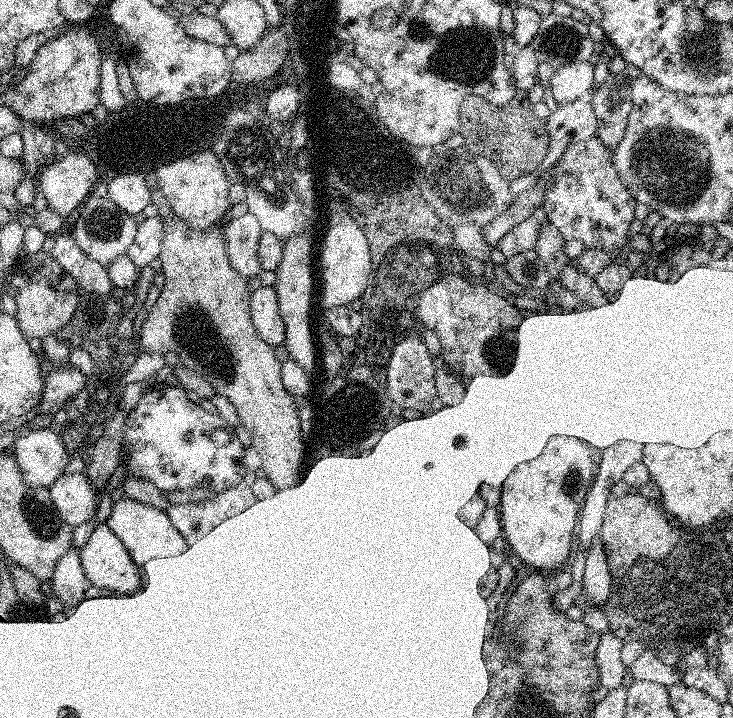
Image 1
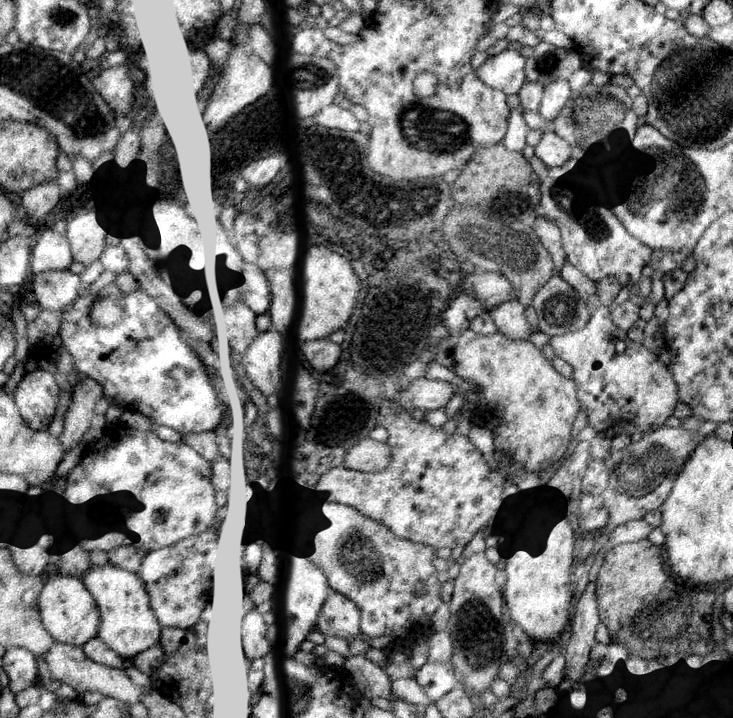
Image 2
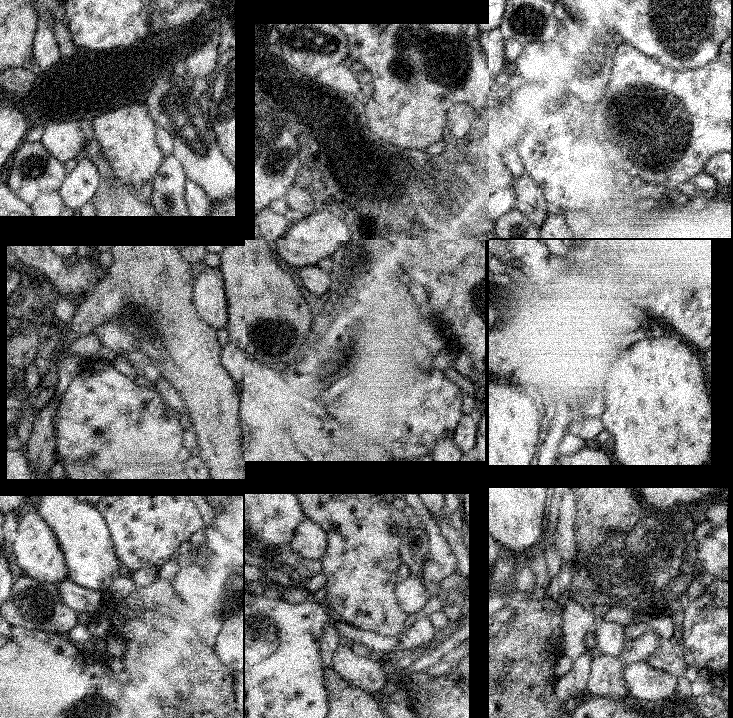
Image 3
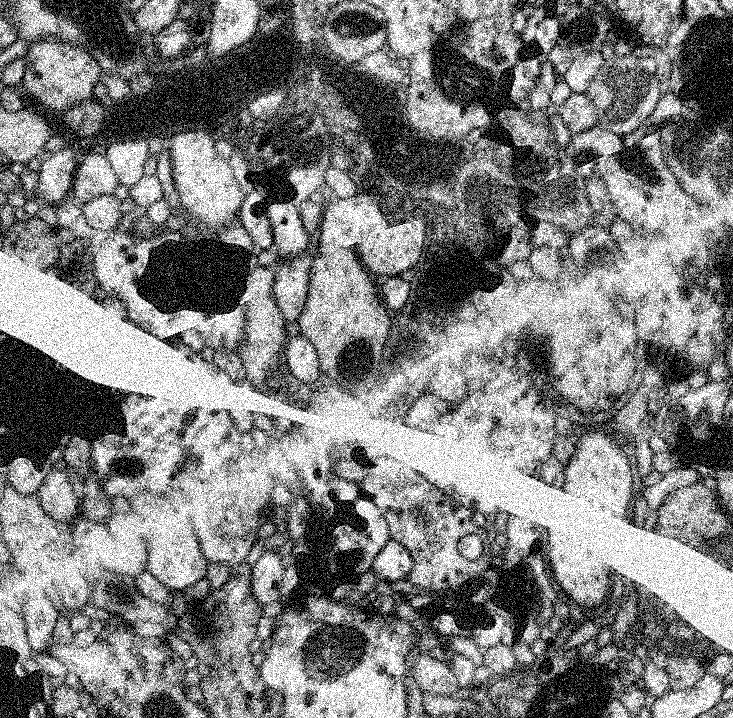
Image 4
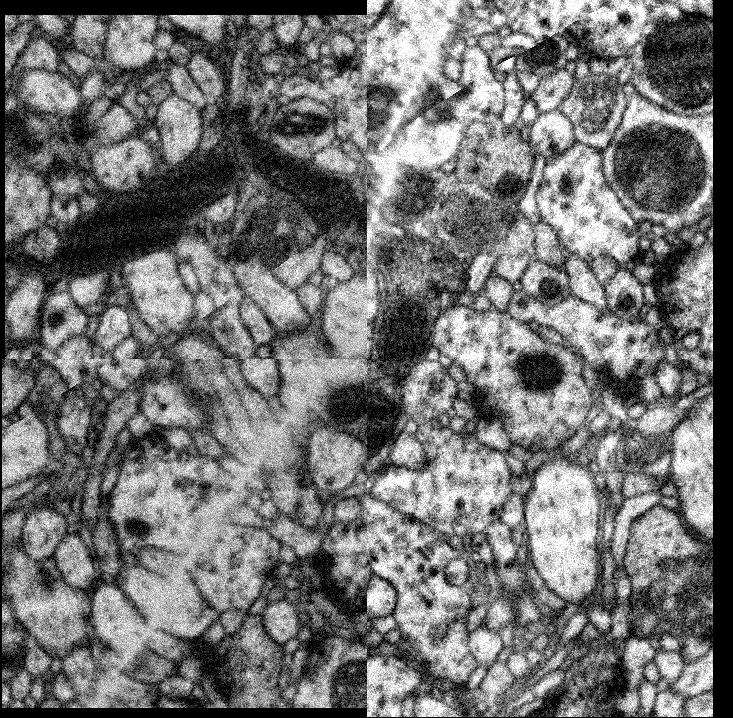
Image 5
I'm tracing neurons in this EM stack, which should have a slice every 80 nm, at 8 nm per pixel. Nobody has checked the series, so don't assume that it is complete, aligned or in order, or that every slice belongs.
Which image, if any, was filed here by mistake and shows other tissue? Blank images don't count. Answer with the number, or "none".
none

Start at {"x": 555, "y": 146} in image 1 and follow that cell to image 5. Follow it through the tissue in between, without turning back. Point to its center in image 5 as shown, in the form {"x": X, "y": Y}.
{"x": 551, "y": 134}

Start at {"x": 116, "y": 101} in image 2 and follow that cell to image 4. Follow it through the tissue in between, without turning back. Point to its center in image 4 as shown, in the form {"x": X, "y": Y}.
{"x": 162, "y": 11}

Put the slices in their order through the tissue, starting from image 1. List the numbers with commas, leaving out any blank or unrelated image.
1, 3, 5, 4, 2

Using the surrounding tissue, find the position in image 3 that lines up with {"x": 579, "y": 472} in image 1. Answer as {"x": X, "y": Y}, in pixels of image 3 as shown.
{"x": 535, "y": 422}

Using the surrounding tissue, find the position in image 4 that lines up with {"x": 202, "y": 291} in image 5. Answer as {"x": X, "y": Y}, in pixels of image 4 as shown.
{"x": 237, "y": 172}

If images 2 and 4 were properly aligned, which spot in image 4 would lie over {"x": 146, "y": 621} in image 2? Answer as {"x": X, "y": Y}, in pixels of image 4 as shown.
{"x": 193, "y": 561}

